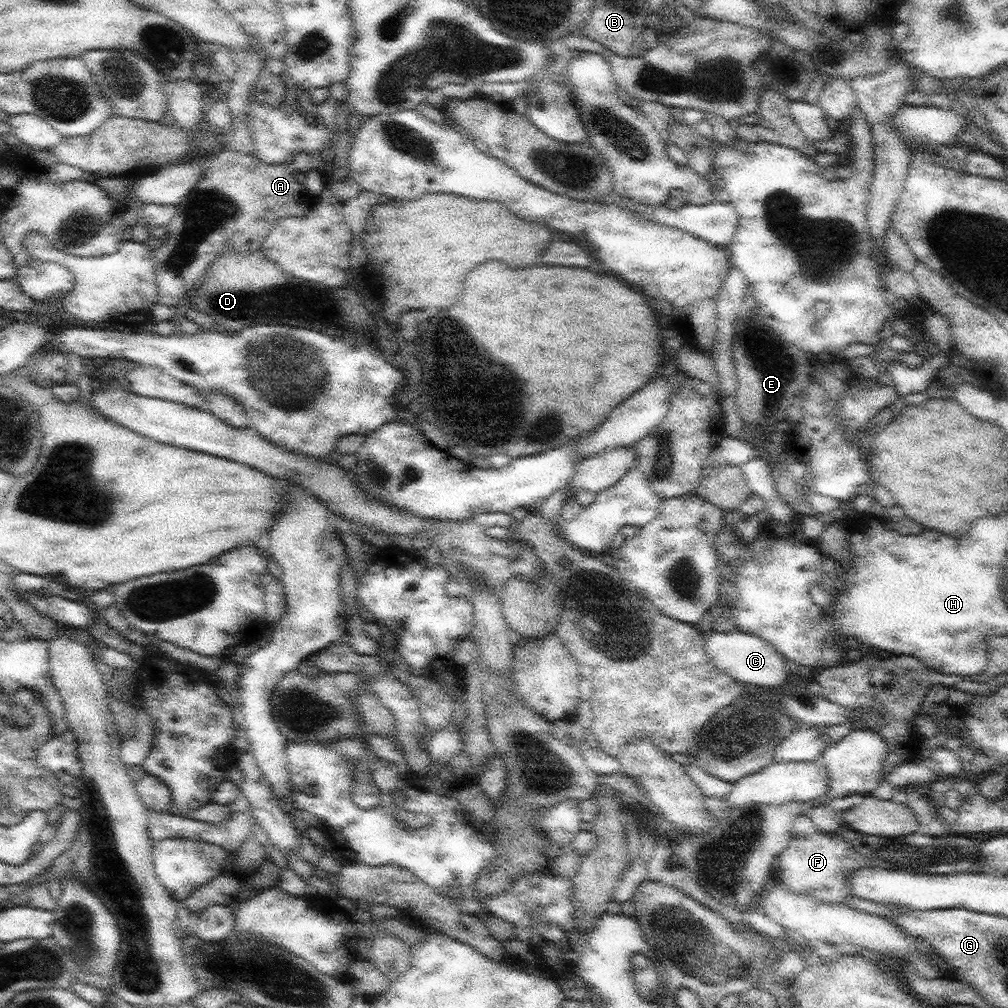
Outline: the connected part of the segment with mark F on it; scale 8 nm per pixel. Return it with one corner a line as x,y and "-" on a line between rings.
800,816
796,818
793,827
792,841
780,855
780,863
777,864
777,881
774,882
774,885
789,888
792,894
813,896
815,900
819,900
822,904
844,904
845,898
853,896
852,887
847,881
849,874
853,870
860,870
867,866
870,866
868,858
860,856
842,833
821,831
814,826
814,822
812,822
809,816

